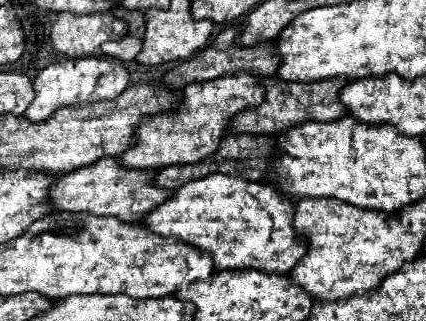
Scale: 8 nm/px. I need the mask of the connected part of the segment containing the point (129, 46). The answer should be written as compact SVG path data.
M123 36L119 40L105 42L101 46L101 50L103 50L103 54L107 54L111 58L117 58L121 62L129 62L129 60L133 60L139 54L141 46L143 46L143 42L139 38L135 38L135 36Z

